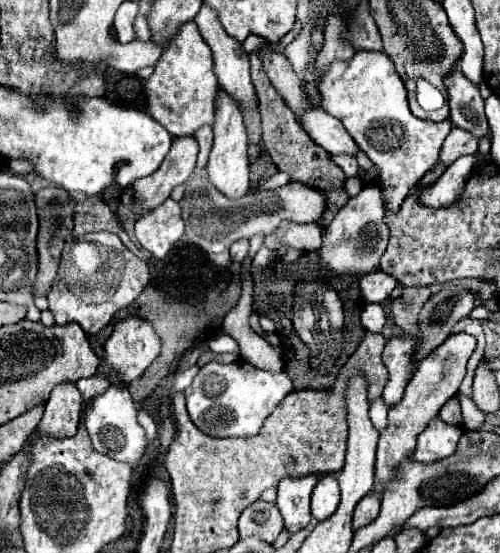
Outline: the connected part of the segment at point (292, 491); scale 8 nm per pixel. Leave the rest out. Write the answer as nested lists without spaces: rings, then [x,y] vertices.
[[[309,475],[303,479],[281,479],[277,485],[277,509],[285,519],[285,529],[297,533],[307,527],[311,519],[309,499],[319,475]]]

